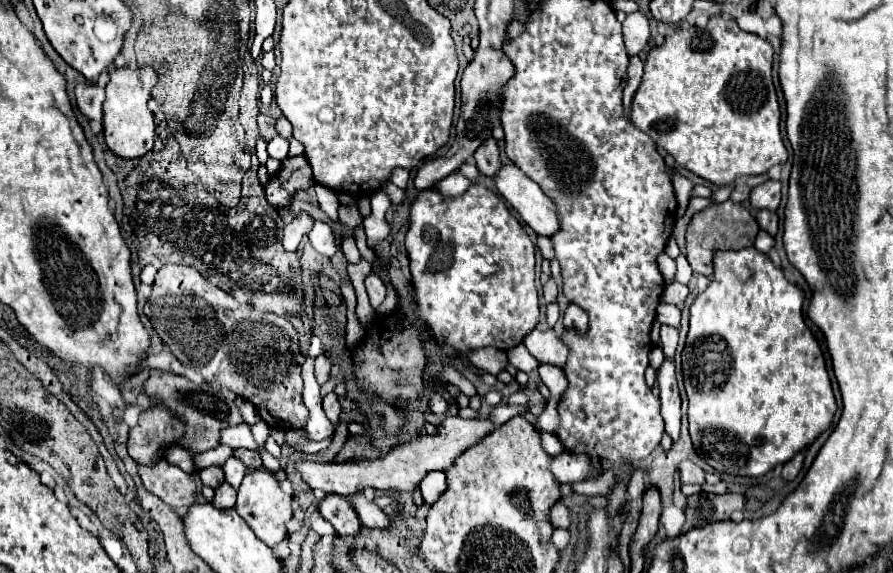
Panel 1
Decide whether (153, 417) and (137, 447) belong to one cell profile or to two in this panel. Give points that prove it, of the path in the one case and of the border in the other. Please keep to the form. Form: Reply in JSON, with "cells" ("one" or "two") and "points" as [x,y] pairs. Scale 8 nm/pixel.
{"cells":"one","points":[[150,450]]}

